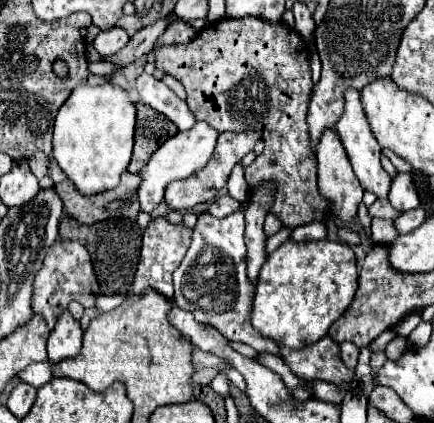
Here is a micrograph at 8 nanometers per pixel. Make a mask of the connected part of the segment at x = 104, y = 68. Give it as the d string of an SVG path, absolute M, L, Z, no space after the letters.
M99 61L99 63L91 63L89 65L89 71L93 73L93 75L115 75L115 73L119 73L123 67L113 67L111 63L105 63L105 61Z

